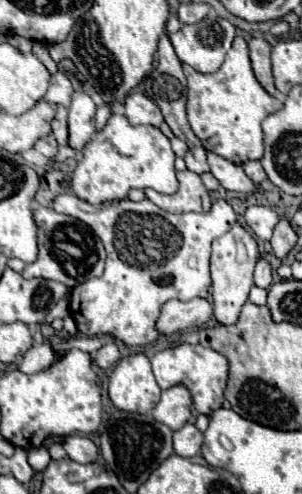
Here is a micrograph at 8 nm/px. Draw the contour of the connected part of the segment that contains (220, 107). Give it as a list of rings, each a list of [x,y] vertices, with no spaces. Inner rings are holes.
[[[238,36],[232,42],[232,48],[228,50],[220,70],[212,74],[200,74],[188,64],[182,64],[182,68],[188,80],[188,104],[186,104],[188,122],[194,134],[200,138],[202,146],[208,152],[232,160],[234,164],[260,160],[264,154],[260,124],[268,114],[278,112],[284,104],[280,98],[270,96],[256,80],[250,66],[246,40]]]

